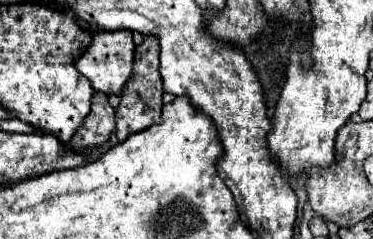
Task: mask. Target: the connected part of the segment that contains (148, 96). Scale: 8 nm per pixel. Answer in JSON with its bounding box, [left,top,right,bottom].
[117,36,163,142]

